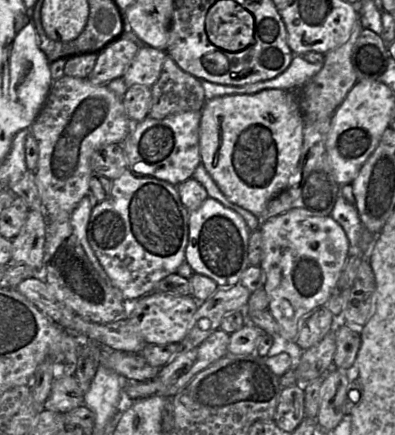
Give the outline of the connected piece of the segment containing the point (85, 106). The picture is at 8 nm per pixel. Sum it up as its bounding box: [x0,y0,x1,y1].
[30,75,133,220]

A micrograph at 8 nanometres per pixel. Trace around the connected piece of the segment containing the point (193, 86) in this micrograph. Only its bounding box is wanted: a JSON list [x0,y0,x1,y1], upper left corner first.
[148,54,206,119]

